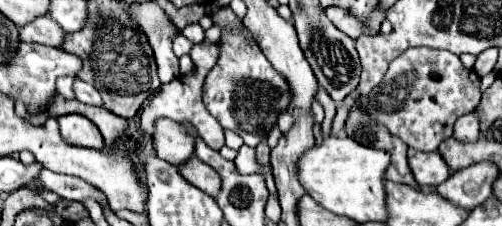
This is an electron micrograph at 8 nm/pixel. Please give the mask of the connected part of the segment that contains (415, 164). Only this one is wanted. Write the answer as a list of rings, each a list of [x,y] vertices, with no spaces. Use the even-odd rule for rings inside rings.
[[[409,149],[407,159],[409,159],[411,173],[413,173],[415,181],[419,183],[419,187],[425,187],[425,189],[435,187],[449,177],[449,167],[445,165],[443,157],[435,151],[421,153],[421,151]]]

